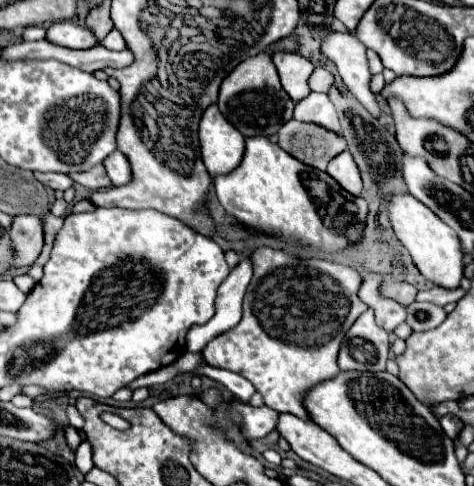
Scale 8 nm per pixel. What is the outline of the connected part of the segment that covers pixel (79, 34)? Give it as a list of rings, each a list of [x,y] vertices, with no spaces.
[[[54,22],[46,30],[46,40],[56,44],[56,46],[66,46],[66,48],[92,48],[96,46],[96,38],[88,28],[76,26],[74,22]]]

